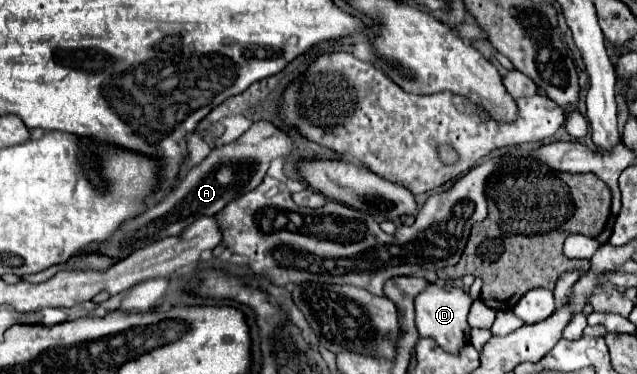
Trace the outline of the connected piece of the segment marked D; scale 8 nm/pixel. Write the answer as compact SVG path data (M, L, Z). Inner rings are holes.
M428 284L422 290L422 294L418 294L414 298L418 334L434 338L438 342L438 346L446 348L448 352L458 352L462 348L462 342L468 342L468 338L470 338L470 326L466 322L470 304L472 304L472 298L464 290L460 290L460 288L446 290L446 288Z

